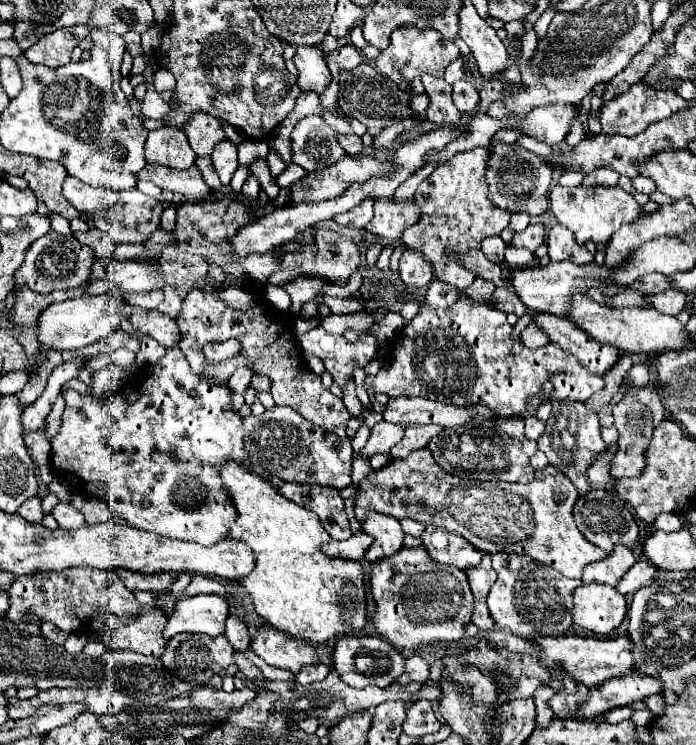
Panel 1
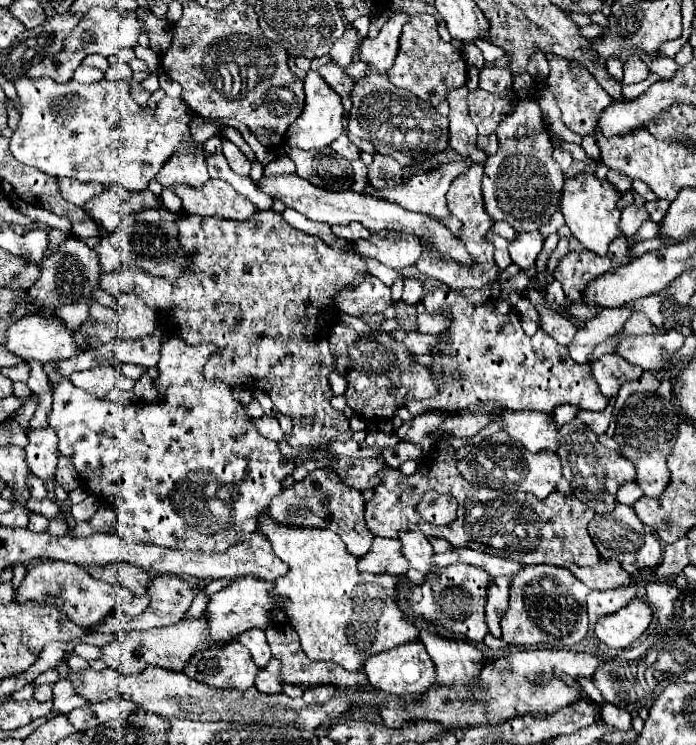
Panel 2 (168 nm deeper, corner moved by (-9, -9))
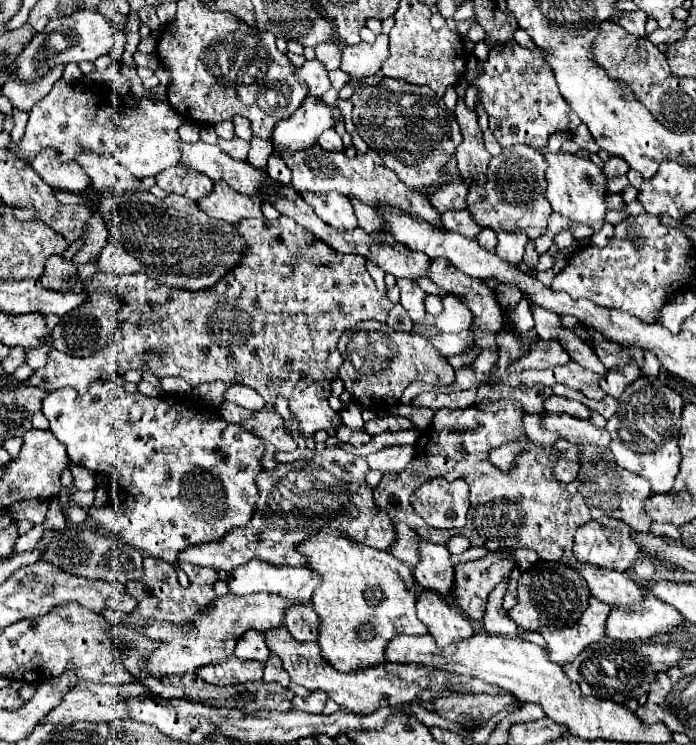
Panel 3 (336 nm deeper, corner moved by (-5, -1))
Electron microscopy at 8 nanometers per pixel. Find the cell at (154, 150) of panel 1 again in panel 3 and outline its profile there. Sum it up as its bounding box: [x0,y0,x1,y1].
[156,164,212,200]

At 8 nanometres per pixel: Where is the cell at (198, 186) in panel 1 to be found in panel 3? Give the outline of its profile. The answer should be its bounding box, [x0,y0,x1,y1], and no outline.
[196,182,262,222]

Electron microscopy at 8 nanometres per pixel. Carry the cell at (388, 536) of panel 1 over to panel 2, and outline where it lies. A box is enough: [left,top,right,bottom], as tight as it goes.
[398,532,436,584]

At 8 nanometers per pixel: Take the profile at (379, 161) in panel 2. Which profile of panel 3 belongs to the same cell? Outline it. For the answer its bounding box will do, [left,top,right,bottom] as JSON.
[282,146,442,226]

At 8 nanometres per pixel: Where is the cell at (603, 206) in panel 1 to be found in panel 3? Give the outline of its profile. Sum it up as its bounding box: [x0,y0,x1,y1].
[544,150,608,232]

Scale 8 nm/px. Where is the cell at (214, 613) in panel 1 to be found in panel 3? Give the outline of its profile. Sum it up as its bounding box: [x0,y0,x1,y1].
[226,562,318,604]

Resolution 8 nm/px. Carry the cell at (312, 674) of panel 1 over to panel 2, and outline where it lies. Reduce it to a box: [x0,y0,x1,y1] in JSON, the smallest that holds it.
[304,686,334,704]

